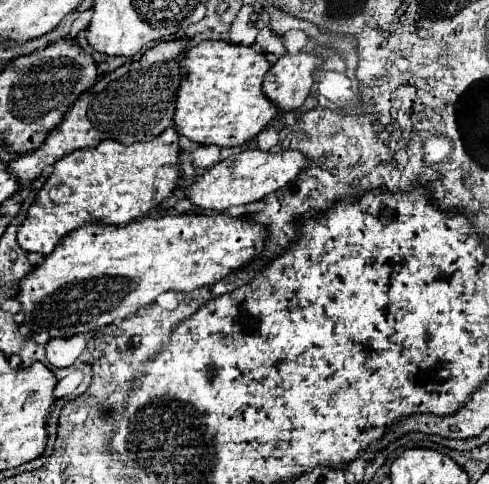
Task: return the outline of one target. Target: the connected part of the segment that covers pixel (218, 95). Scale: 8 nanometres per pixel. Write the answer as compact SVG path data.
M207 40L189 48L179 60L179 66L185 76L177 90L173 122L181 136L187 136L189 140L205 146L241 146L245 142L251 142L277 116L277 106L271 104L269 98L261 92L261 80L263 74L269 70L269 62L265 54L257 52L255 48L237 46L223 40Z

